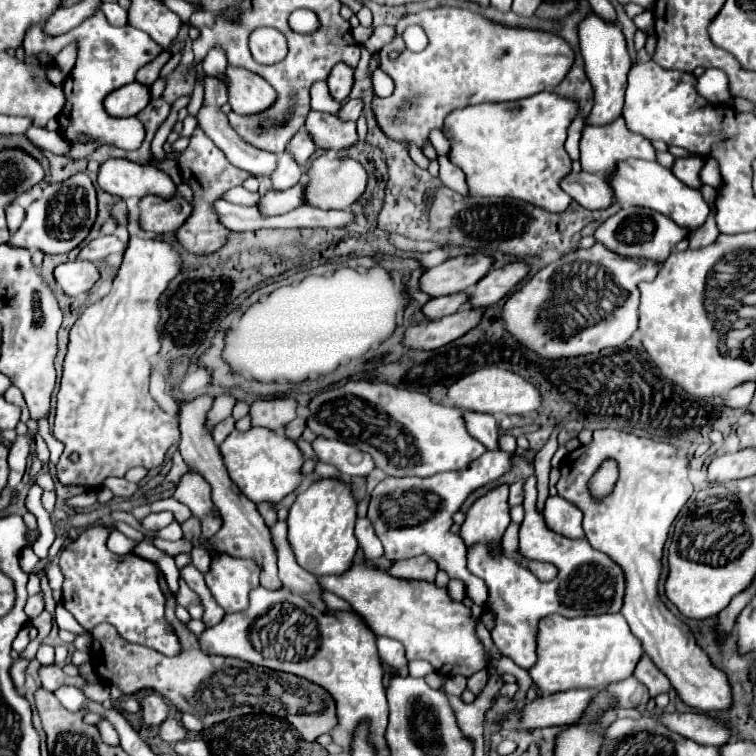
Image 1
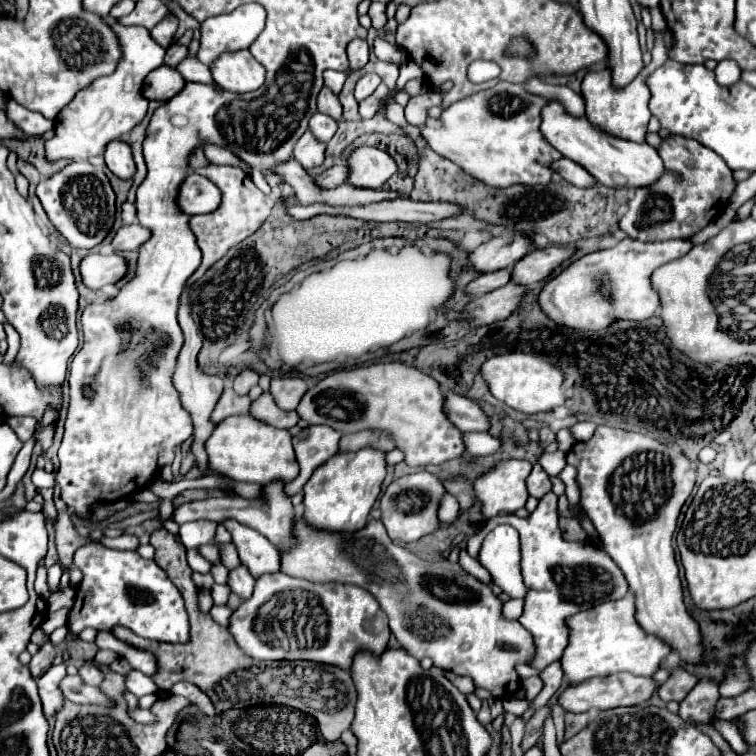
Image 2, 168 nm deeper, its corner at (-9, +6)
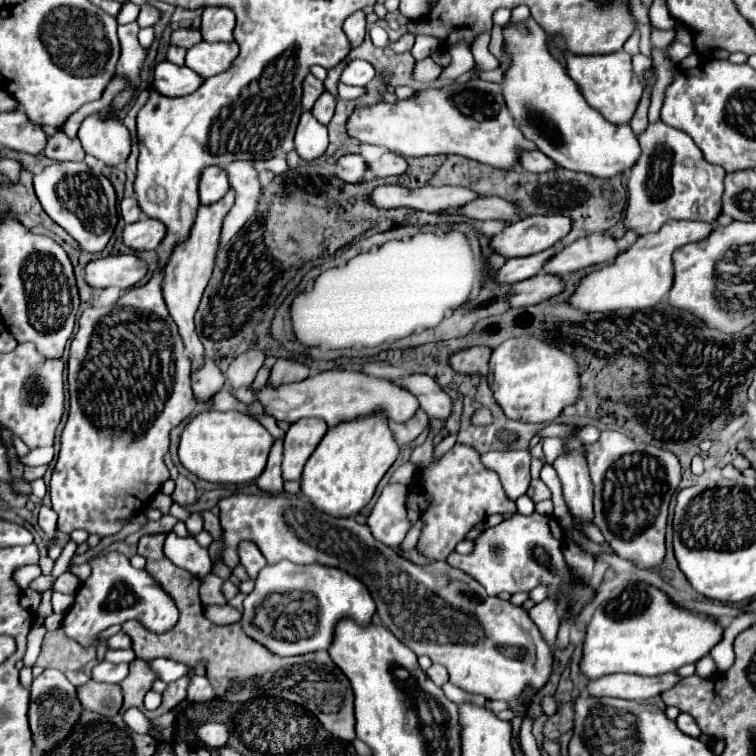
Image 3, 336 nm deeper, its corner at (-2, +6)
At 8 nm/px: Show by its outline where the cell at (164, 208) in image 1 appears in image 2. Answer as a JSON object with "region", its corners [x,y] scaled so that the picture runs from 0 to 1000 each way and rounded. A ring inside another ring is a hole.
{"region":[[[253,228],[242,238],[234,257],[234,272],[250,286],[282,280],[290,272],[290,267],[292,267],[292,254],[287,251],[287,246],[258,228]]]}

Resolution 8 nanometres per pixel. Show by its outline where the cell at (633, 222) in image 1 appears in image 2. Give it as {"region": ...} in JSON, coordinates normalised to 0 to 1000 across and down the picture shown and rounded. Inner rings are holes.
{"region":[[[885,180],[877,185],[872,206],[877,209],[880,222],[901,230],[898,243],[888,230],[880,230],[858,249],[843,249],[819,291],[819,302],[832,315],[848,320],[874,320],[888,315],[909,317],[930,304],[951,280],[956,280],[972,249],[972,238],[962,217],[943,198],[903,180]]]}

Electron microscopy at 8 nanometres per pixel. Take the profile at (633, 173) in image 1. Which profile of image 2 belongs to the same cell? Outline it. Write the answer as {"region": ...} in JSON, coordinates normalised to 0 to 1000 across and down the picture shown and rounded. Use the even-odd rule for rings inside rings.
{"region":[[[729,132],[718,143],[716,175],[731,196],[737,196],[747,209],[776,222],[787,233],[787,238],[803,249],[856,249],[880,230],[877,212],[864,193],[798,177],[790,169],[784,169],[776,161],[776,156],[753,153],[745,146],[745,140],[734,132]]]}

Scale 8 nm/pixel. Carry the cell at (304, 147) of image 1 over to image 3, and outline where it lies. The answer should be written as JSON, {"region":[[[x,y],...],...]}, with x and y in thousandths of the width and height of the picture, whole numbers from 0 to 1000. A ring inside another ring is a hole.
{"region":[[[429,116],[426,127],[418,132],[415,143],[413,143],[413,151],[426,161],[426,164],[434,164],[437,156],[442,153],[442,140],[444,140],[444,130]]]}

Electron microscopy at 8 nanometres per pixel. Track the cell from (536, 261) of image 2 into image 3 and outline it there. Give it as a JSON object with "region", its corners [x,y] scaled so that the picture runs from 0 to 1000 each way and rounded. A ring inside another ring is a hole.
{"region":[[[788,307],[762,317],[759,323],[738,333],[730,344],[722,347],[720,360],[743,365],[749,360],[762,360],[786,349],[802,349],[802,347],[810,347],[823,331],[825,328],[820,328],[810,312]]]}

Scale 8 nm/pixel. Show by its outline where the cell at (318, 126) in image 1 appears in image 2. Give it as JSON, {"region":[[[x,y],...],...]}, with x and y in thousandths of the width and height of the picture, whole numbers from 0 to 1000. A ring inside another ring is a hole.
{"region":[[[427,116],[427,119],[422,122],[419,140],[422,140],[422,148],[430,148],[433,153],[440,153],[446,161],[454,159],[454,143],[451,143],[451,135],[448,135],[448,130],[446,130],[435,116]]]}

